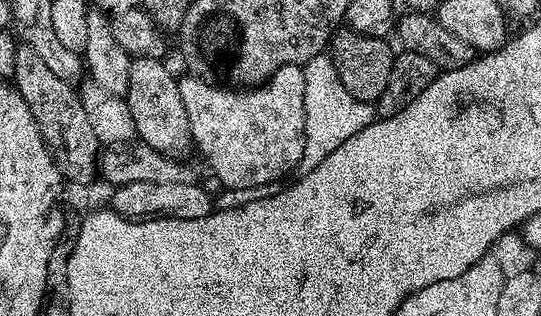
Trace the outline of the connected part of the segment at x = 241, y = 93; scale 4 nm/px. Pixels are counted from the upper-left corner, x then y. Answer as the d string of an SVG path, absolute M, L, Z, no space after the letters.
M283 66L255 88L225 88L215 81L184 76L179 79L182 105L190 116L190 132L195 149L208 161L212 174L232 190L256 190L284 178L299 167L304 155L306 80L299 66Z

